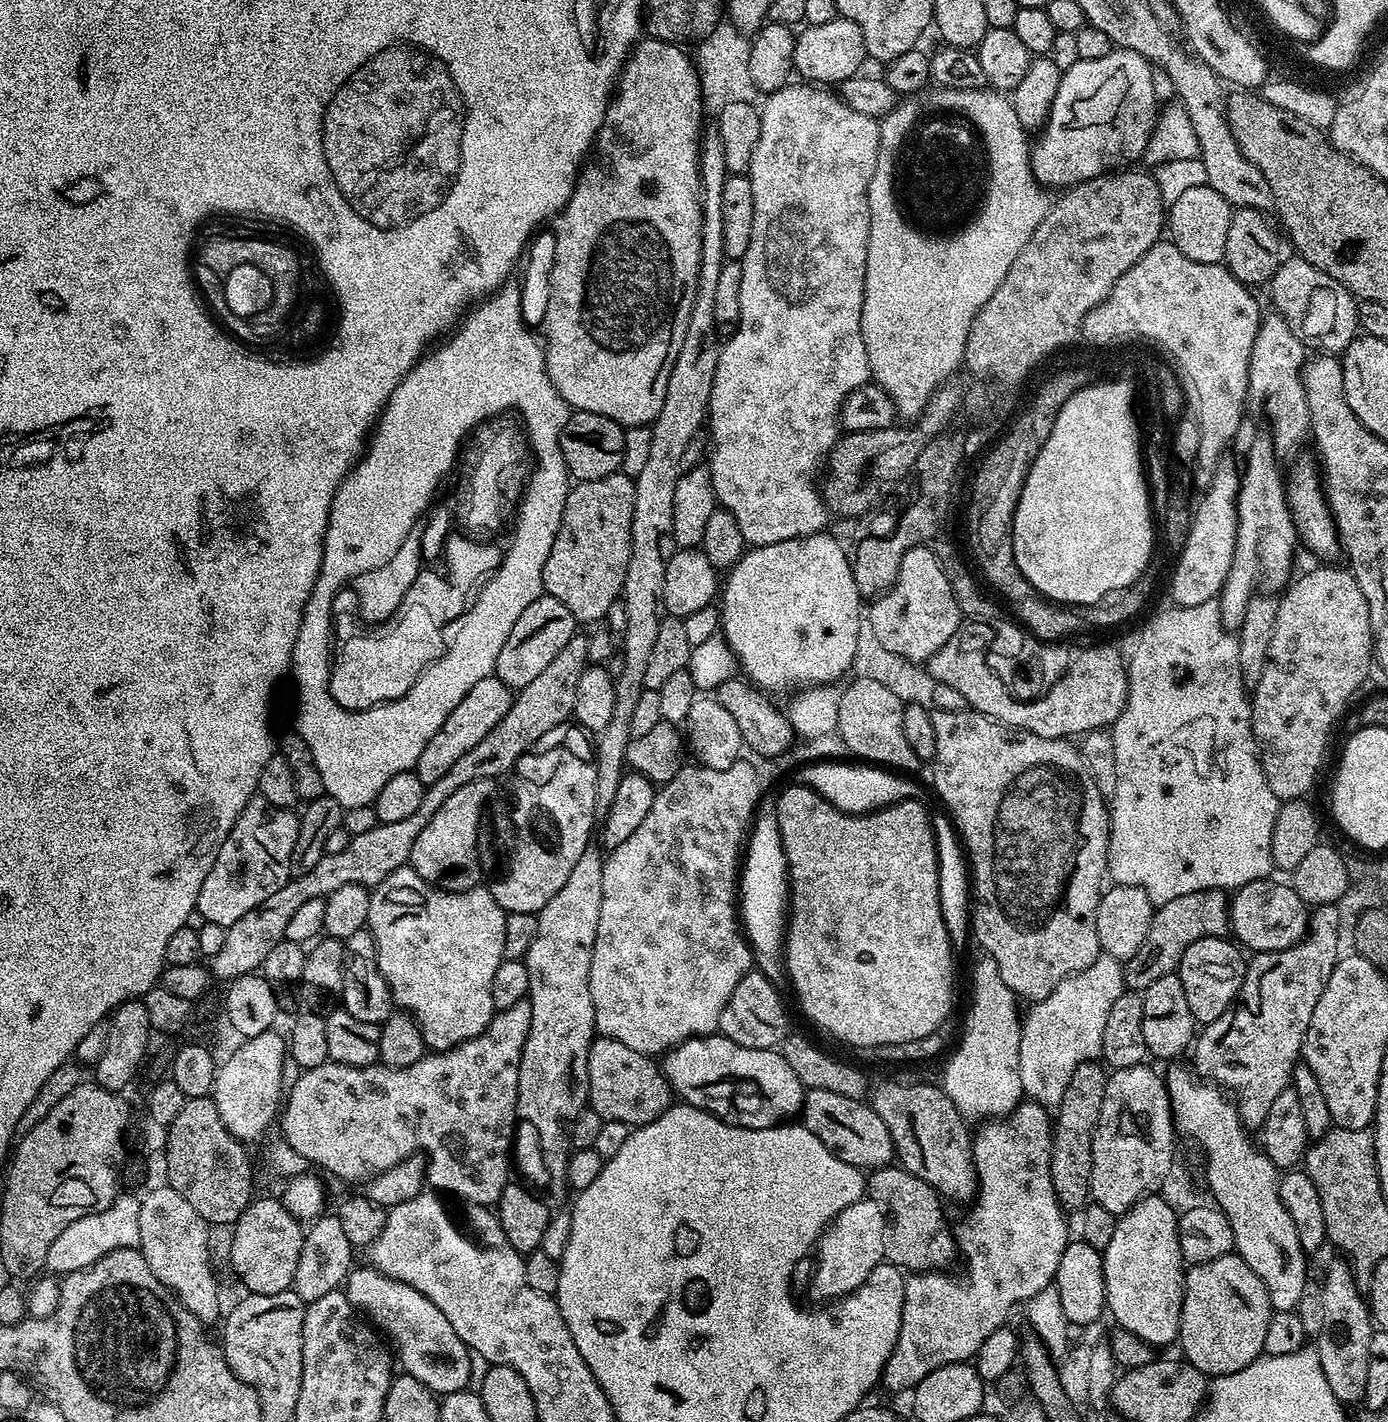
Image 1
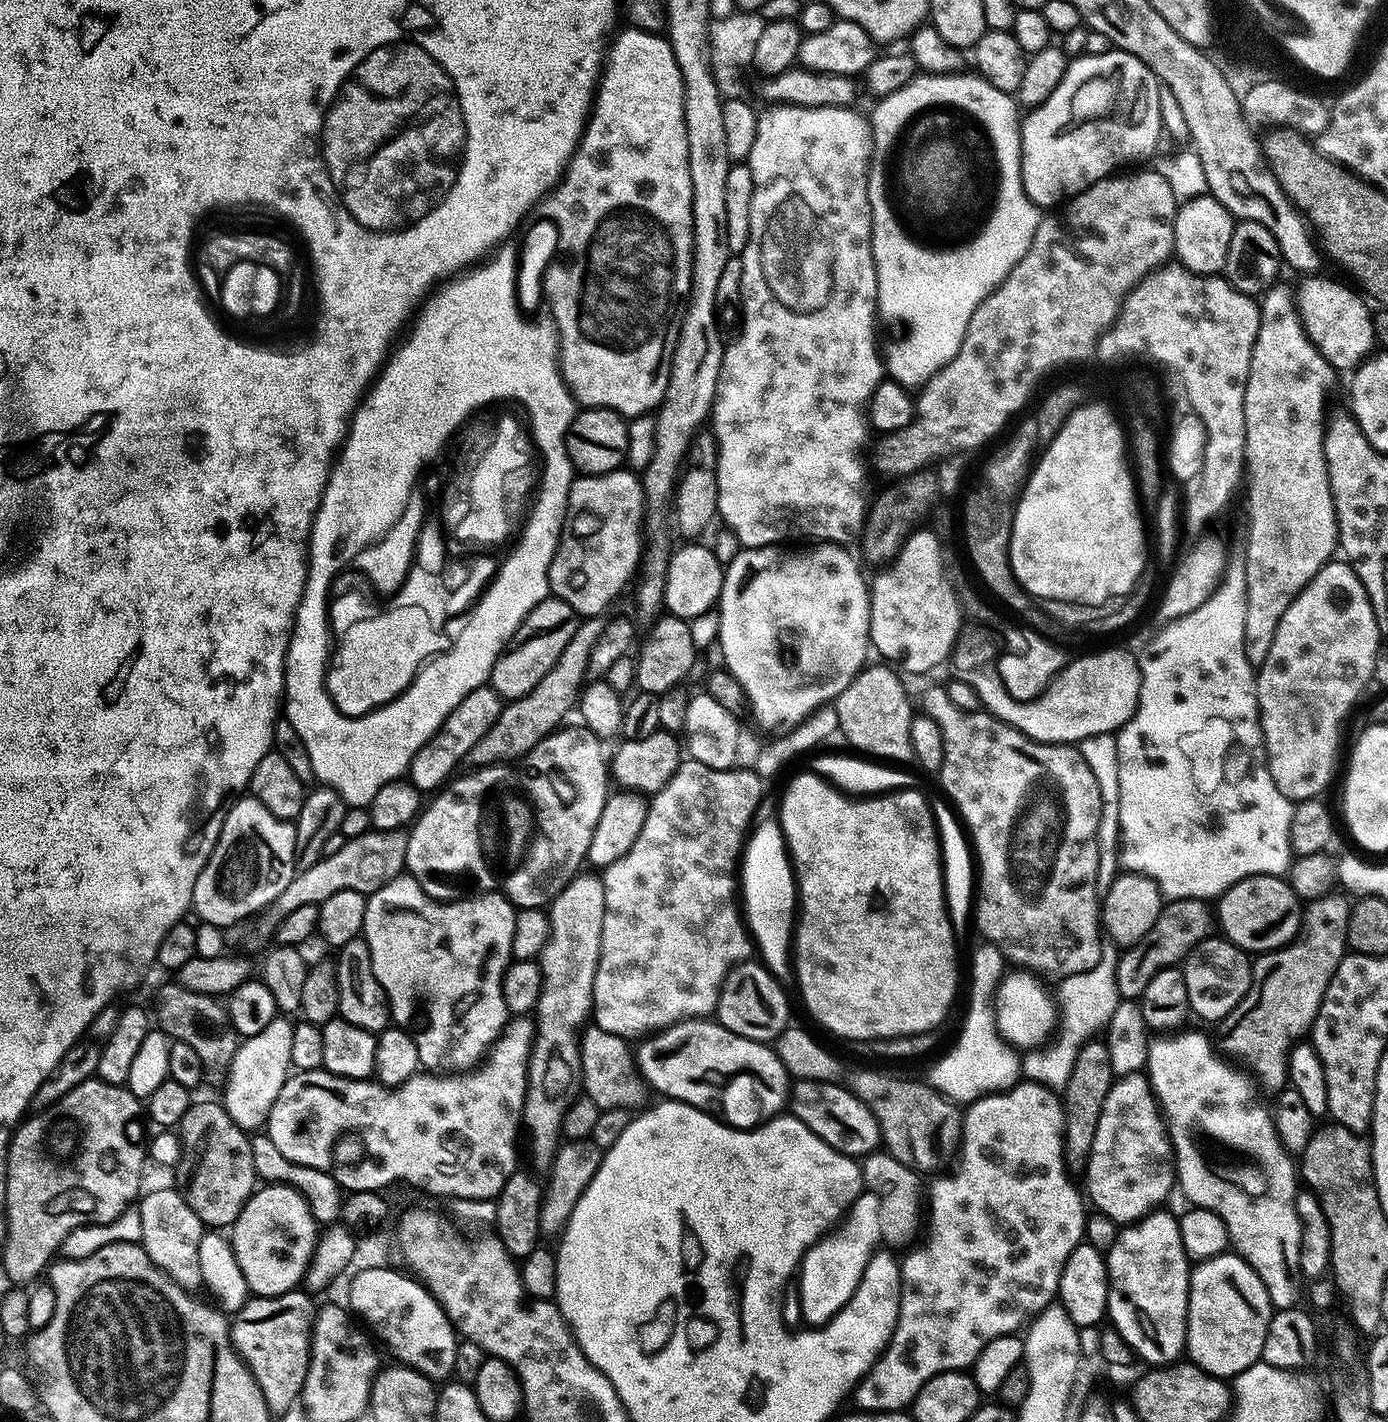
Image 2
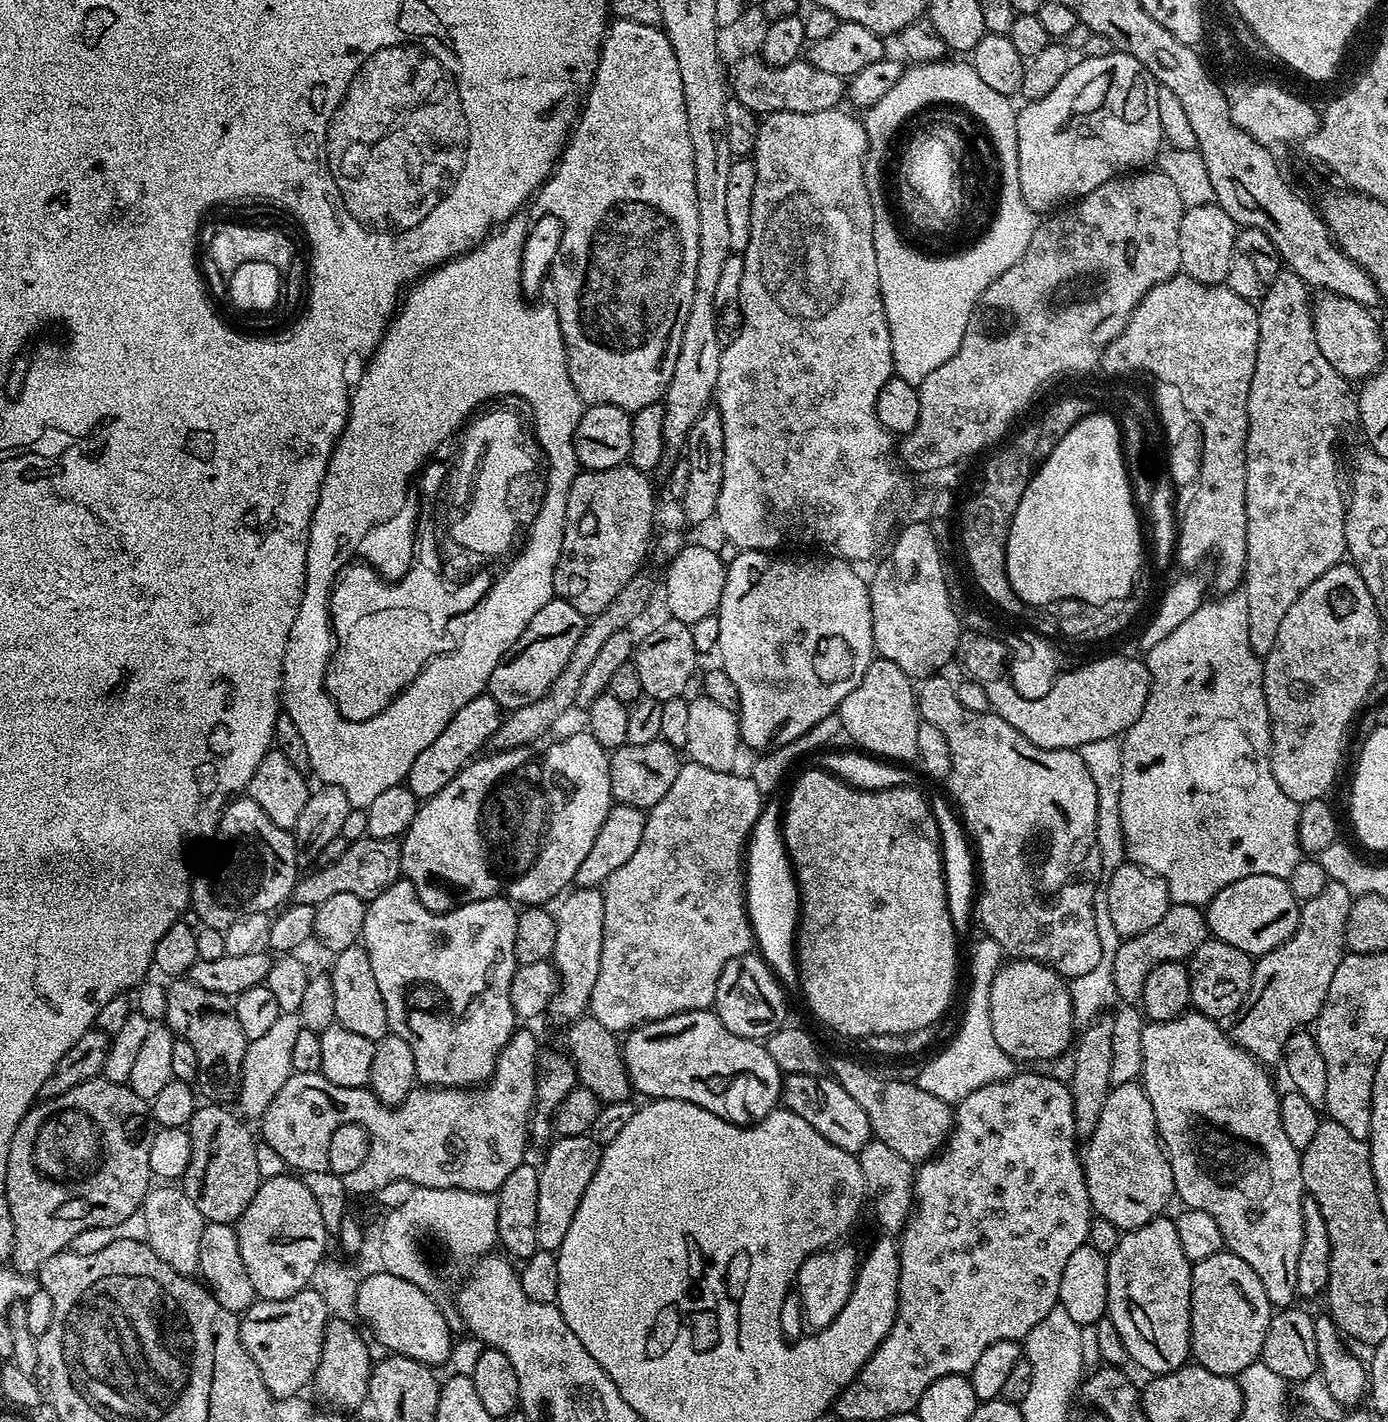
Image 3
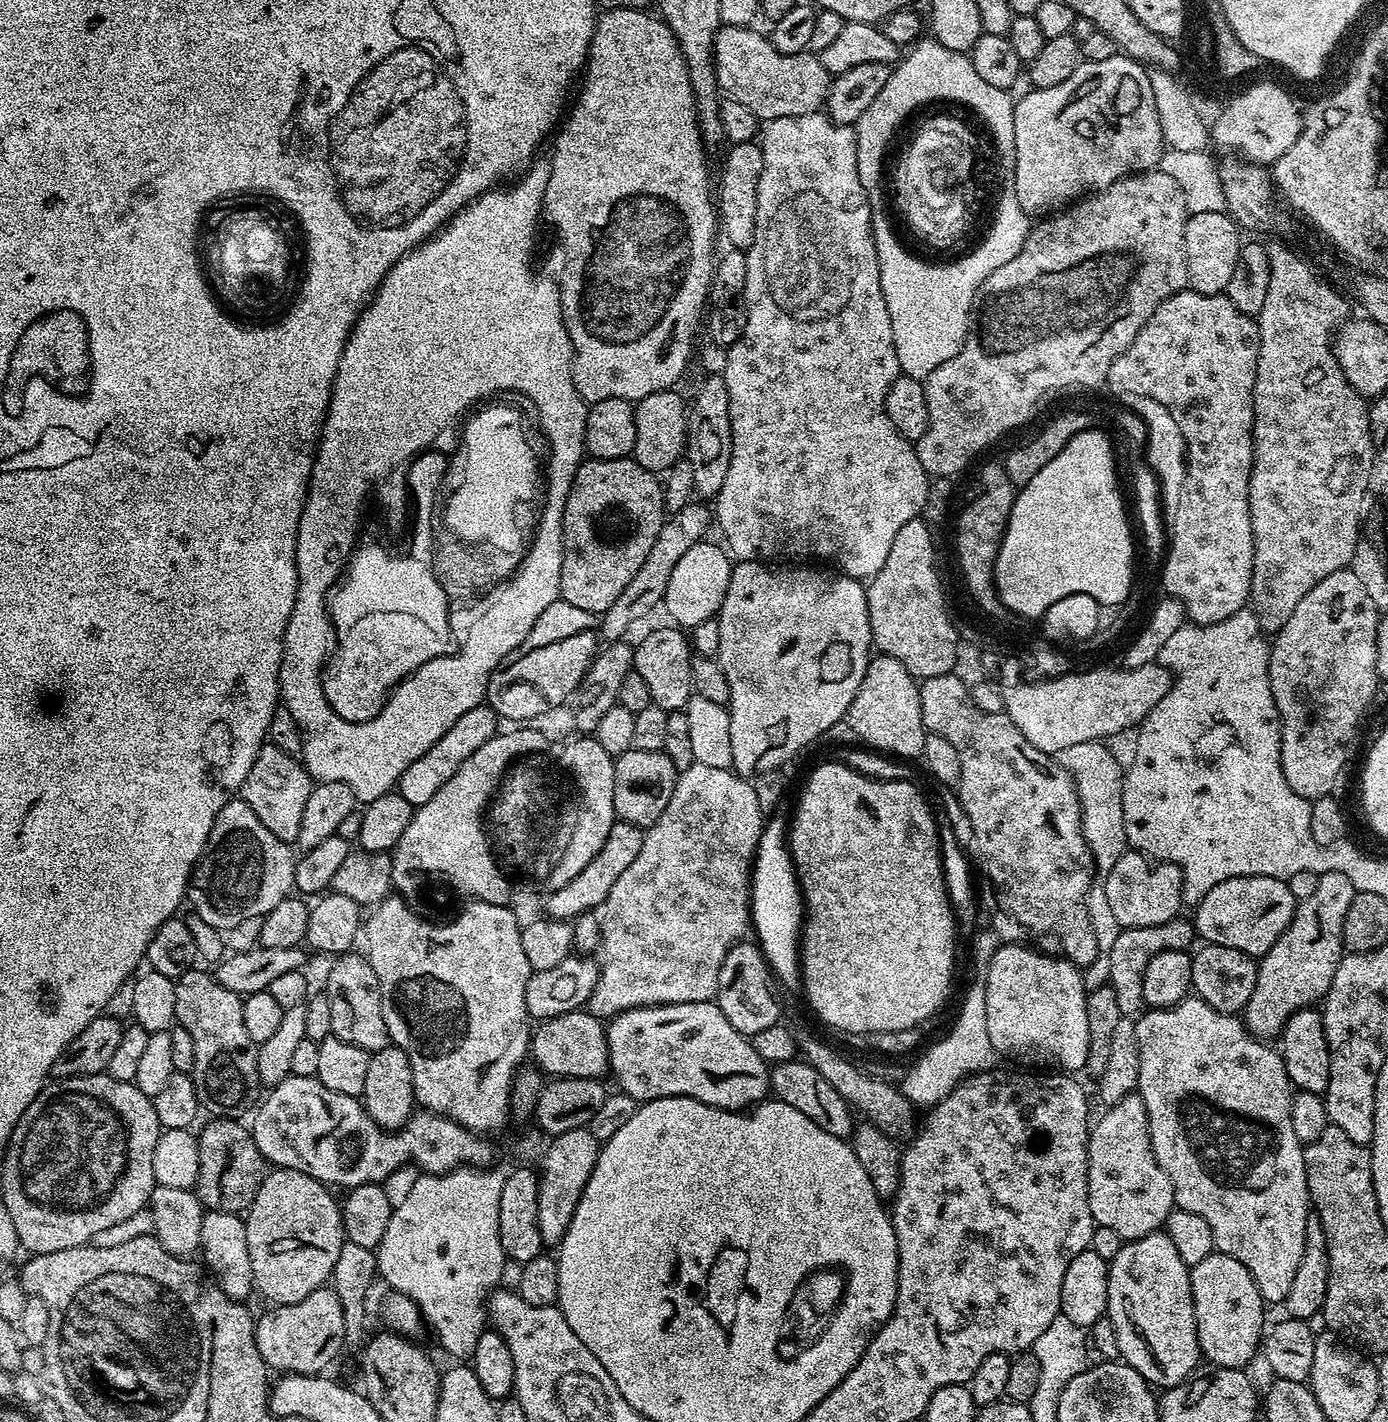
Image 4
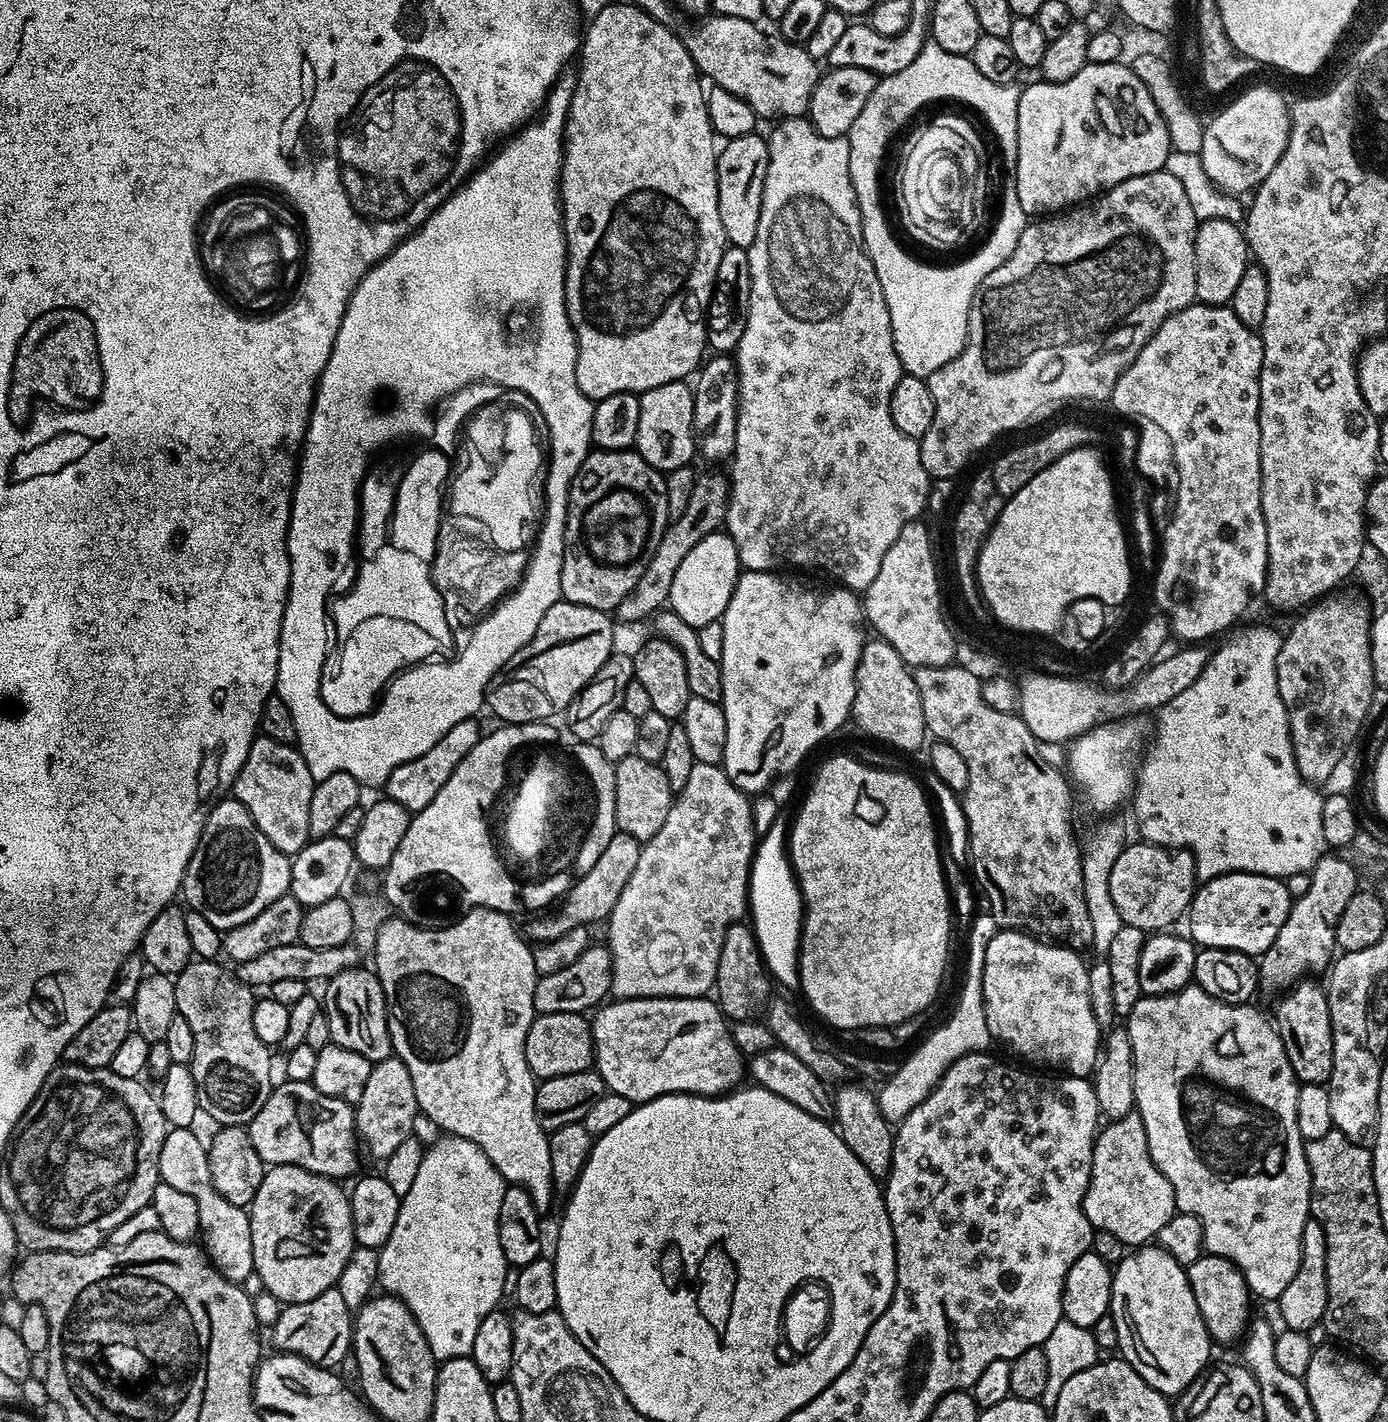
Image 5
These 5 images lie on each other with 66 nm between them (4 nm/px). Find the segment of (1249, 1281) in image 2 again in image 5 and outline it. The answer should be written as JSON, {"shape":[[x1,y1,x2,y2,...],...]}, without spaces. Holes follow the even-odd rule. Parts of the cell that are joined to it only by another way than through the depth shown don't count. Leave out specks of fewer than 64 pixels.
{"shape":[[1201,1254,1192,1264,1187,1265,1188,1281,1194,1290,1194,1298,1198,1302,1198,1310,1206,1322,1208,1335,1217,1345,1232,1344,1241,1339,1250,1327,1253,1315,1253,1297,1248,1291,1248,1284,1243,1274,1221,1256]]}

